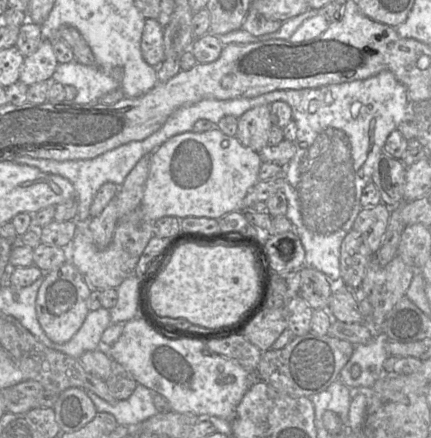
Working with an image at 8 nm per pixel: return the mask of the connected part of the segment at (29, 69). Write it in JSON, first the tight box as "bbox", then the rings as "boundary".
{"bbox":[20,39,58,86],"boundary":[[[43,39],[37,51],[25,57],[20,72],[20,81],[31,86],[49,80],[58,64],[51,41]]]}

